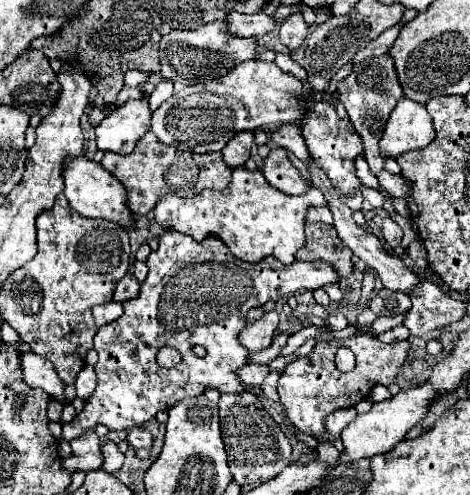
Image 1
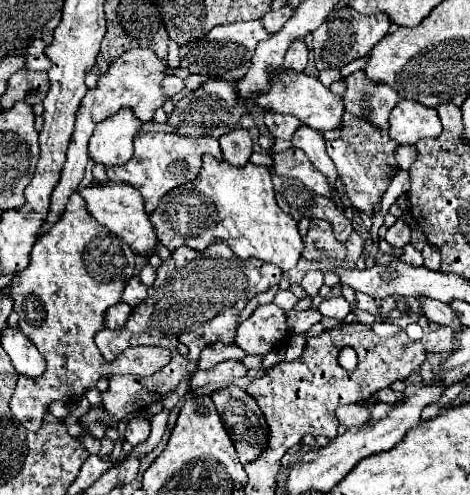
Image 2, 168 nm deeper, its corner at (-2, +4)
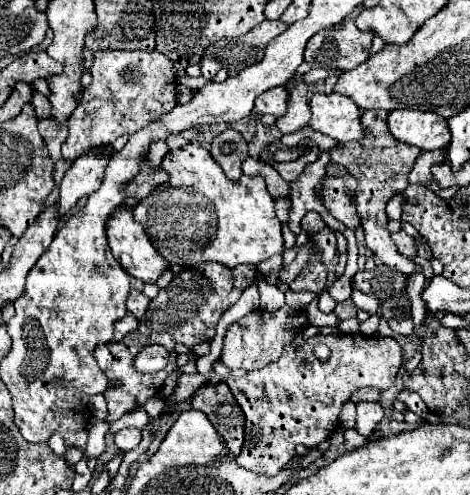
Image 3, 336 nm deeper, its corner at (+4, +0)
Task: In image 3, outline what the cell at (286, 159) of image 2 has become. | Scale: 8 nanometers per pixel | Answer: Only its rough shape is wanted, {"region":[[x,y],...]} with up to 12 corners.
{"region":[[324,177],[322,201],[348,229],[360,227],[358,179]]}

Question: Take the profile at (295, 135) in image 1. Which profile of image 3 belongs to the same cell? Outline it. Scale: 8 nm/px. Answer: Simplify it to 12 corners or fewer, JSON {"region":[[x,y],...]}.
{"region":[[272,87],[256,99],[256,113],[286,113],[286,89]]}

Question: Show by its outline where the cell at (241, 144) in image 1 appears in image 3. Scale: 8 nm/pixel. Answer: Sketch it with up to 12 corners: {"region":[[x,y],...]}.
{"region":[[238,131],[216,135],[210,153],[230,181],[242,177],[248,145]]}

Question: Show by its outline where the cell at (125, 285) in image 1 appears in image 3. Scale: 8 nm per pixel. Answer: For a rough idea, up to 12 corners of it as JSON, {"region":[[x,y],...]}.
{"region":[[132,291],[126,301],[128,311],[142,319],[148,299],[140,291]]}

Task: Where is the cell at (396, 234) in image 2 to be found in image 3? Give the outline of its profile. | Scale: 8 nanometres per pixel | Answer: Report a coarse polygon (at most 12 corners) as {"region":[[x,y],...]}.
{"region":[[404,231],[392,235],[398,251],[416,257],[416,241]]}

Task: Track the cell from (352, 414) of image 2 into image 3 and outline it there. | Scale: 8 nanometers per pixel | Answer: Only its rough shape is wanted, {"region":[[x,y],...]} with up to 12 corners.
{"region":[[378,401],[356,403],[356,431],[366,437],[384,417]]}

